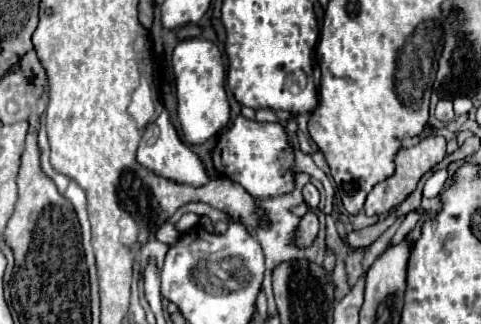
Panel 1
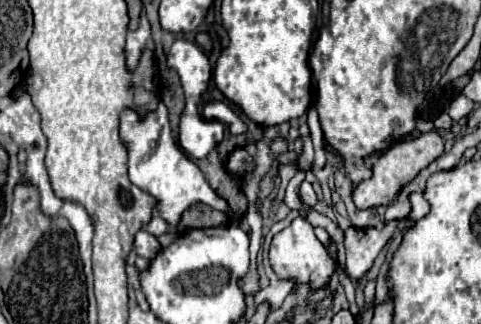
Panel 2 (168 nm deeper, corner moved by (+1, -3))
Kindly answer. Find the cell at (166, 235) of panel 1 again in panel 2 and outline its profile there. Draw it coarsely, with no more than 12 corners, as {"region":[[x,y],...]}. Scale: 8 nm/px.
{"region":[[140,229],[134,239],[134,251],[140,257],[154,259],[160,251],[158,239]]}

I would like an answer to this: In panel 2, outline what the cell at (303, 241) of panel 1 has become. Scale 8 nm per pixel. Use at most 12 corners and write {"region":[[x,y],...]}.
{"region":[[296,217],[270,245],[280,277],[326,287],[334,261]]}

